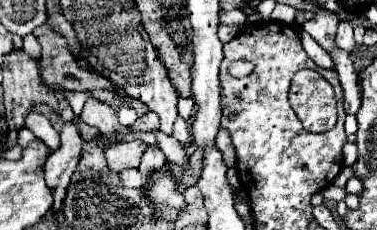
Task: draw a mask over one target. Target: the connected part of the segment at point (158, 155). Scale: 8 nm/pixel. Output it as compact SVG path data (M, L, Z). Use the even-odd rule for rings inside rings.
M148 148L148 152L142 156L142 164L140 164L140 172L142 172L142 176L144 178L148 178L148 176L152 176L158 168L162 170L164 168L164 164L166 164L166 158L164 158L164 154L162 154L162 150L158 150L158 148Z

